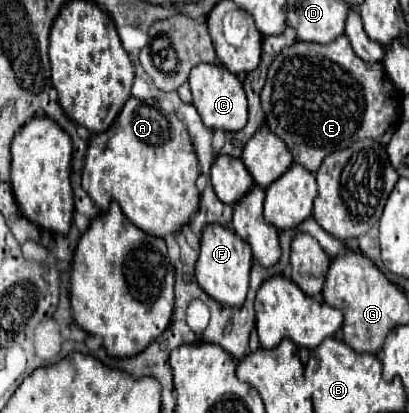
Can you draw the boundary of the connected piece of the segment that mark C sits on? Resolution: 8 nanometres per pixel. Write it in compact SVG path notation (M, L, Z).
M198 65L190 73L190 87L194 97L194 107L198 109L202 121L210 129L222 129L222 131L240 131L248 121L248 103L242 89L240 79L230 73L222 65Z

